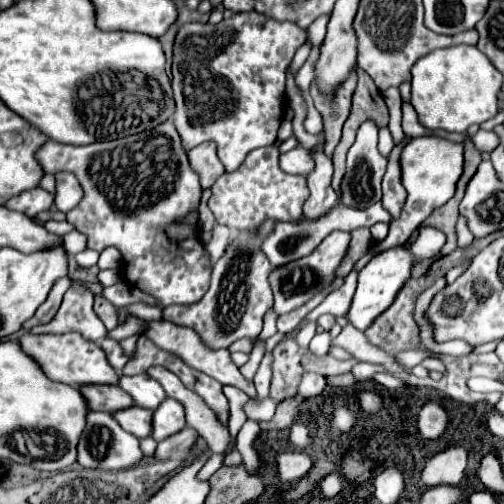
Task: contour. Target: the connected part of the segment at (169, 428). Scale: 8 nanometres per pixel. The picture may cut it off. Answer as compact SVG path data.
M167 397L153 413L153 431L151 437L155 441L163 441L169 435L175 435L185 427L185 411L181 403Z

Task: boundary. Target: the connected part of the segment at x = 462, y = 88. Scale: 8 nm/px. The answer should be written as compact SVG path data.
M471 45L435 49L411 69L411 105L419 123L429 129L463 133L473 123L483 123L497 113L497 95L503 75Z

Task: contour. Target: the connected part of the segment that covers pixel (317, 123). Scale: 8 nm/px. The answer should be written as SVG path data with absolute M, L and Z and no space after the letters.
M305 95L303 99L305 99L305 109L307 109L307 117L305 117L305 121L303 121L305 131L309 131L309 133L321 131L321 129L323 129L323 117L321 117L321 113L315 109L311 95Z

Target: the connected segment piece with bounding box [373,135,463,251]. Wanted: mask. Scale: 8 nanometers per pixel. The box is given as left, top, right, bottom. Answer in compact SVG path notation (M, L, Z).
M435 135L413 137L401 149L399 165L401 165L401 183L403 183L405 191L409 193L407 203L405 203L405 211L401 213L399 219L391 221L391 229L389 229L387 239L377 243L373 247L373 251L383 251L383 249L403 245L423 219L427 219L437 207L445 205L453 197L455 183L463 171L463 143L453 143L453 141L435 137Z

